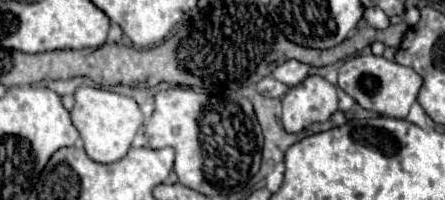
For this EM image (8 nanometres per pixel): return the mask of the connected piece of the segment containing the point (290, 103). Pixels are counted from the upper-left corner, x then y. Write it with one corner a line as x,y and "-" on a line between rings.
320,75
306,77
282,97
282,127
300,133
312,123
324,123
338,109
336,87

